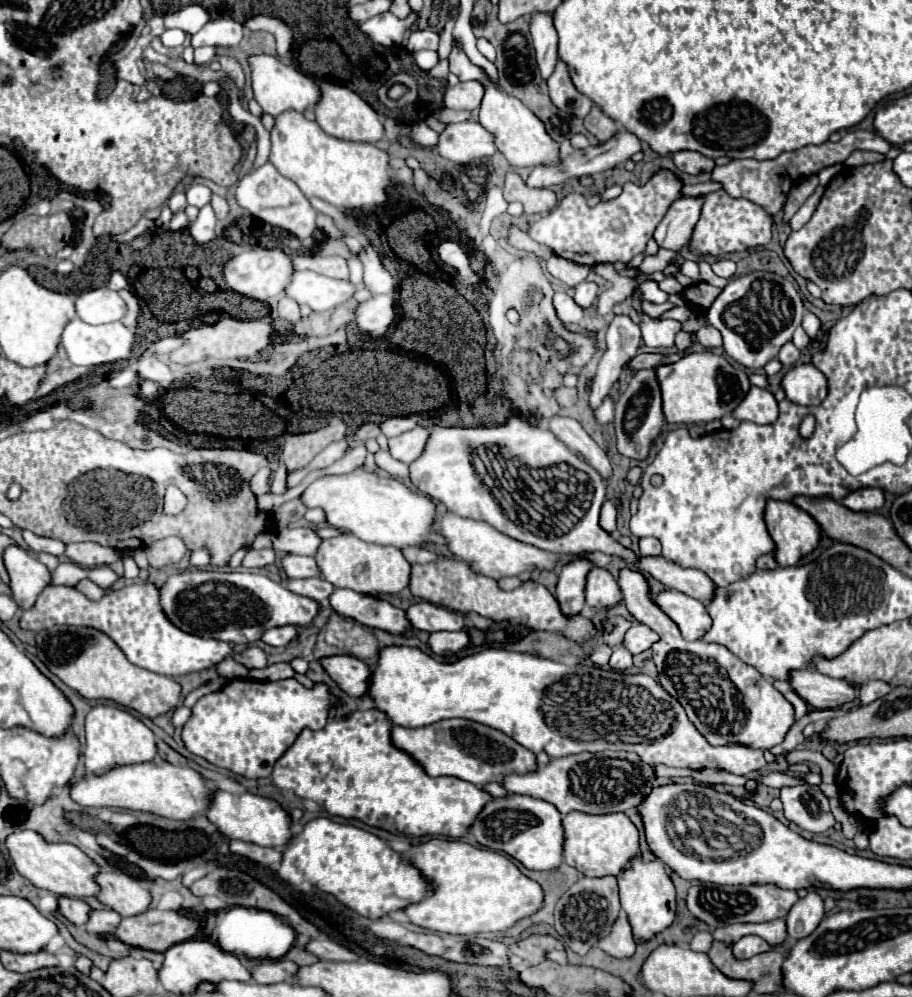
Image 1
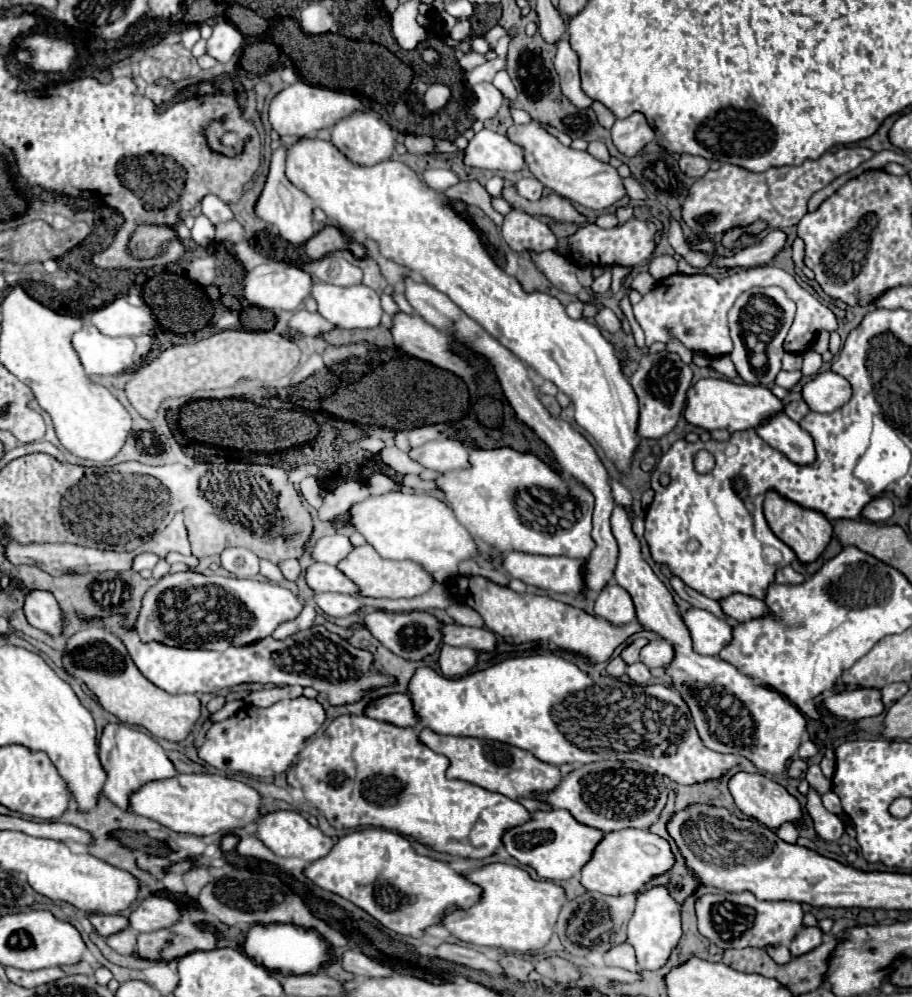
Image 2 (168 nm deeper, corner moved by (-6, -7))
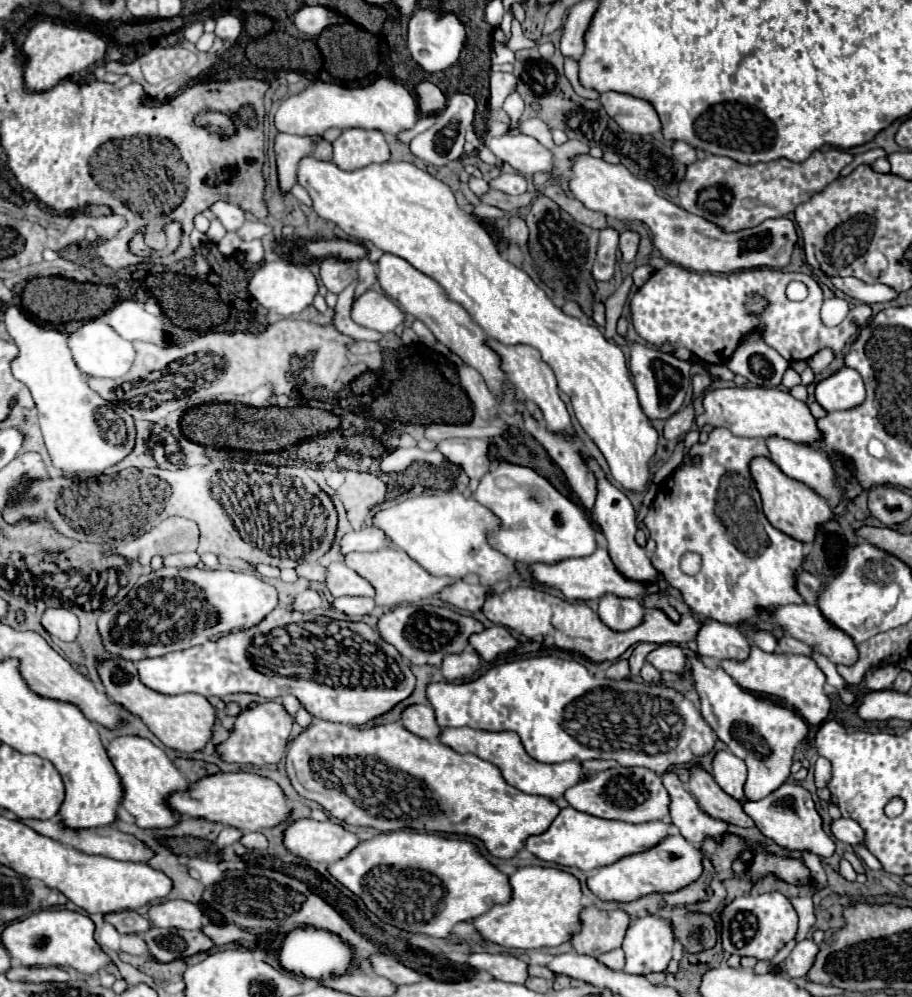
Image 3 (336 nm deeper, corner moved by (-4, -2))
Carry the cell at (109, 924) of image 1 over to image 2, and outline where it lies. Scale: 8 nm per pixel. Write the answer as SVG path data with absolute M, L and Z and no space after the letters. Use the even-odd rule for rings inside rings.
M125 928L117 934L107 936L105 942L119 954L133 954L135 952L135 938L137 938L137 932L131 928Z

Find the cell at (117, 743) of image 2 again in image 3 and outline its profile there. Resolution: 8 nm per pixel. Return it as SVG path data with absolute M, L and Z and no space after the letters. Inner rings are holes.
M117 737L109 743L107 755L117 769L123 783L123 807L137 819L143 829L169 829L179 823L177 815L169 807L167 799L171 793L189 791L189 781L181 777L181 771L171 763L163 749L153 745L149 739L141 737Z

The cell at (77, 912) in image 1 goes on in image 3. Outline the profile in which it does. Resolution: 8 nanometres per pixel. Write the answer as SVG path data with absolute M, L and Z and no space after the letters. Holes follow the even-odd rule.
M121 911L105 915L105 921L115 925L119 933L145 933L151 929L151 921L135 911Z

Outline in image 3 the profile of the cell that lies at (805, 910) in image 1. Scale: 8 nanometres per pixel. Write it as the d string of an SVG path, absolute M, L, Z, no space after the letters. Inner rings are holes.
M803 939L801 943L797 943L795 949L791 951L791 955L785 959L785 973L787 973L787 977L791 977L791 979L805 979L809 969L813 967L817 951L819 951L819 947L811 939Z

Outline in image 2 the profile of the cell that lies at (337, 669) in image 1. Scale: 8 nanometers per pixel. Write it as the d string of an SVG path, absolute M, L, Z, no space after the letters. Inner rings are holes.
M393 692L393 694L377 696L365 706L365 714L369 718L383 720L383 722L403 726L403 728L417 726L417 716L413 712L413 706L407 694Z

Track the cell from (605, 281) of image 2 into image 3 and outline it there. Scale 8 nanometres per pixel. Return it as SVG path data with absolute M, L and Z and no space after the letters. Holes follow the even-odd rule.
M603 229L599 235L599 247L597 247L597 263L593 267L595 281L609 281L615 271L617 263L617 243L619 233L615 229Z

